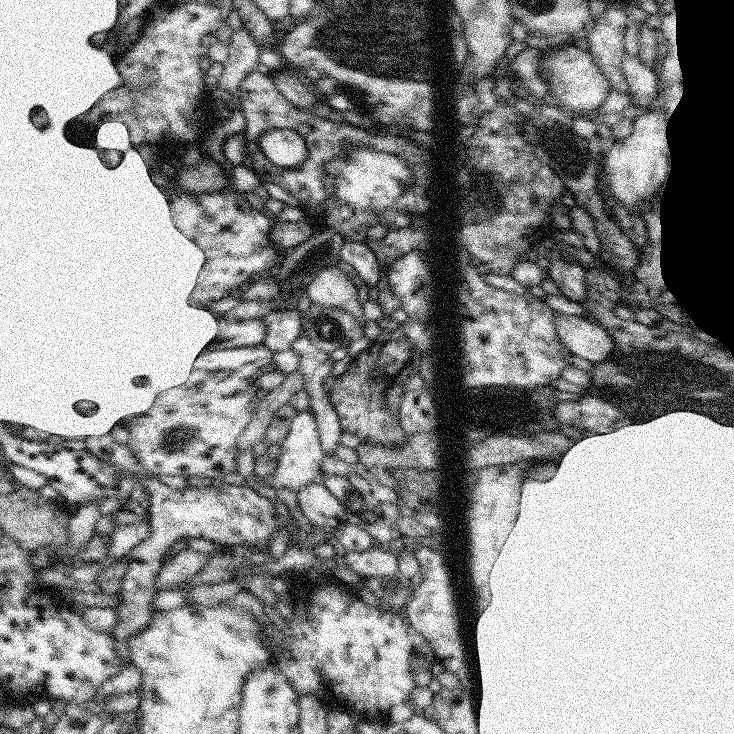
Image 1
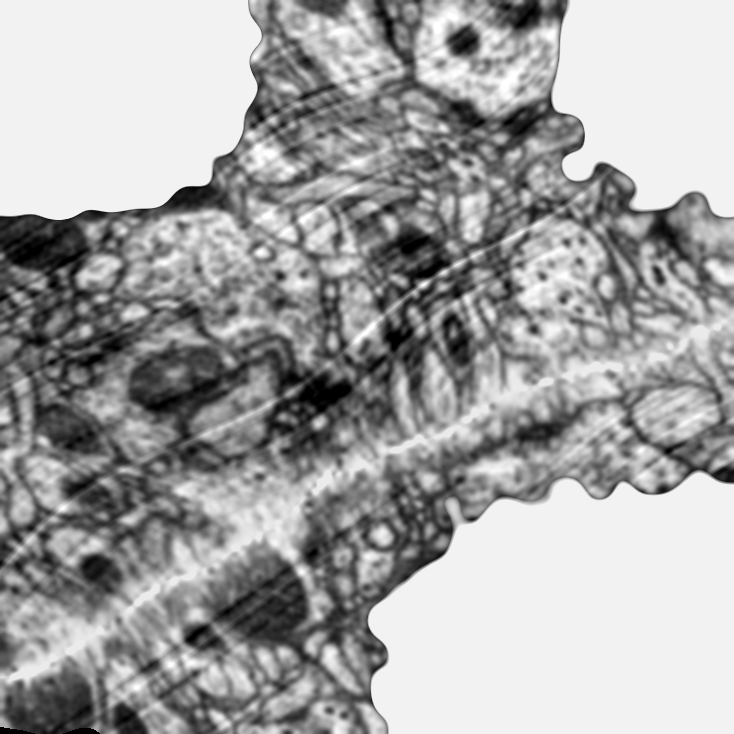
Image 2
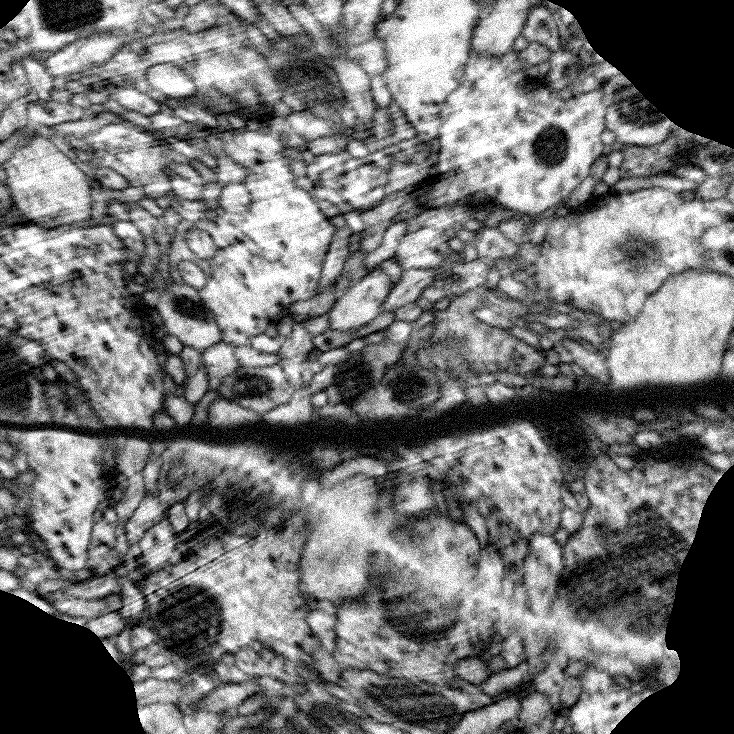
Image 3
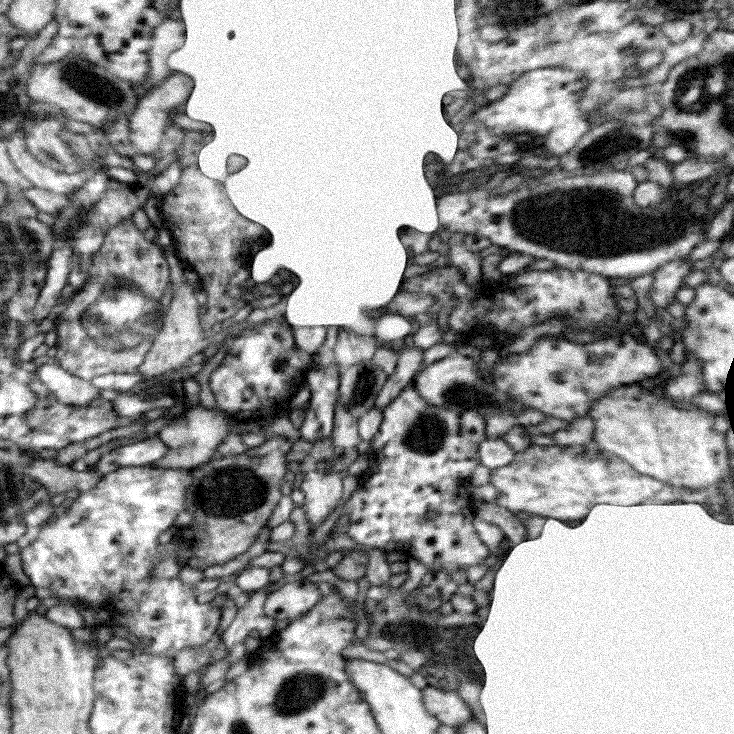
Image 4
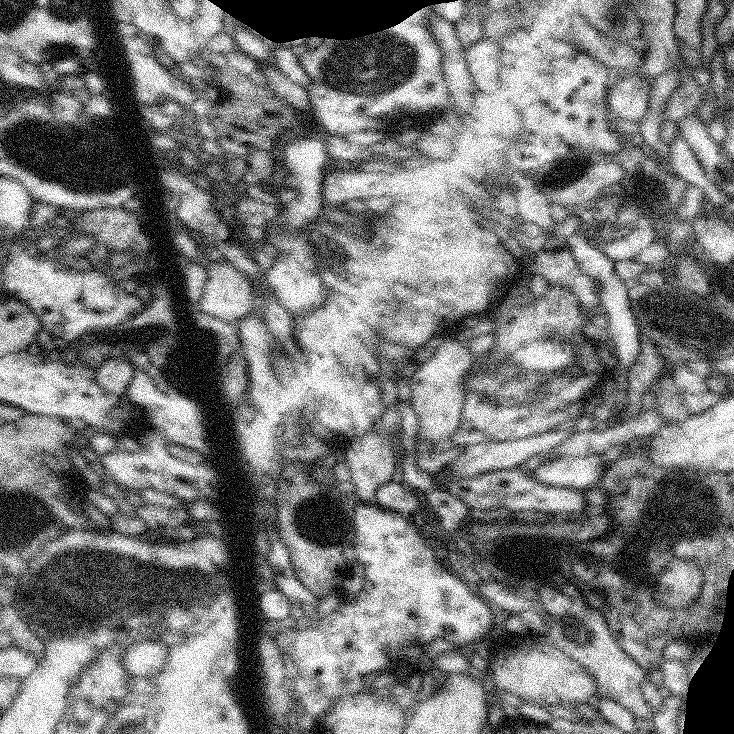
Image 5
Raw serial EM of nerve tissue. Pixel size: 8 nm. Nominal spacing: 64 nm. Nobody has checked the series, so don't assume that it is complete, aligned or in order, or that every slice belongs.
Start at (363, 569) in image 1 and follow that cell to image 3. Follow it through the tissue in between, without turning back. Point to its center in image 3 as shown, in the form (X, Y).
(491, 242)

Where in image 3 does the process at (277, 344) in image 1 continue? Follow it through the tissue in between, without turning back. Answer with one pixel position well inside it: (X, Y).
(218, 361)

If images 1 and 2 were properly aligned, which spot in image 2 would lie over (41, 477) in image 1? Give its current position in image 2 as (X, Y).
(679, 270)

